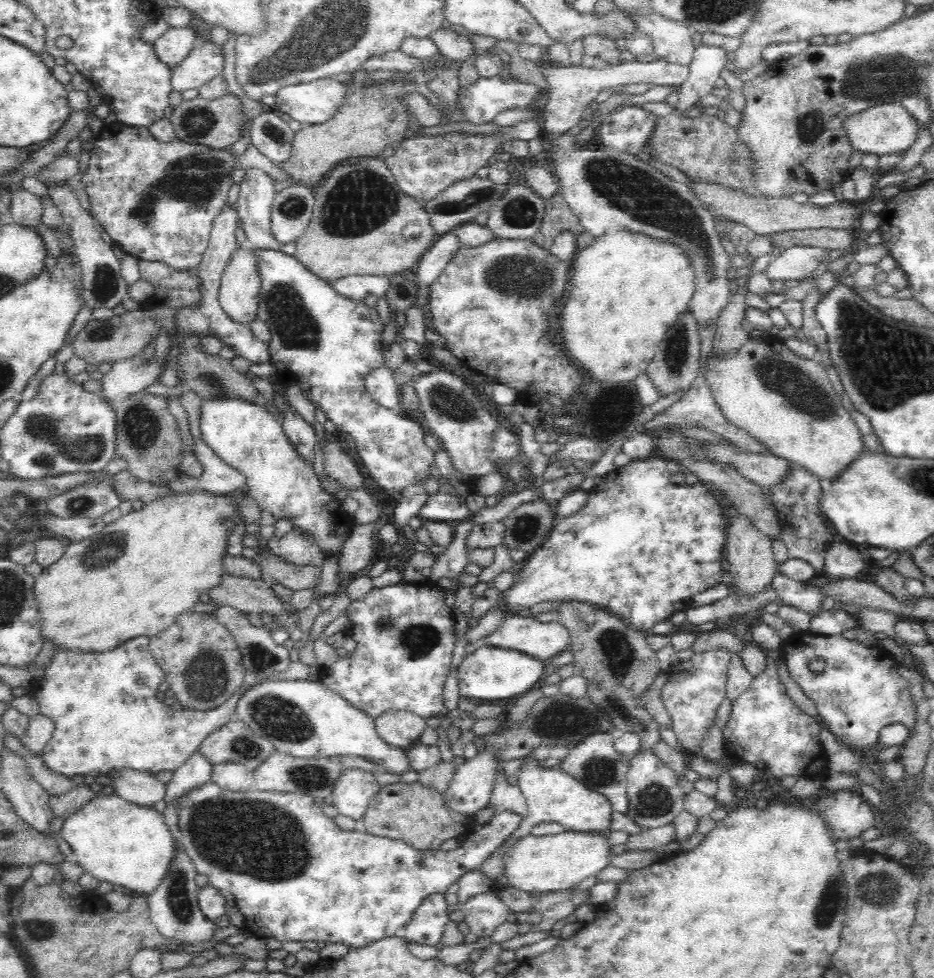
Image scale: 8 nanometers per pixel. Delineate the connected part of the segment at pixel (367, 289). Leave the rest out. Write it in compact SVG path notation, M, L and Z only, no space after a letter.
M354 275L332 282L334 290L342 297L352 301L363 301L366 296L384 298L389 289L387 276Z

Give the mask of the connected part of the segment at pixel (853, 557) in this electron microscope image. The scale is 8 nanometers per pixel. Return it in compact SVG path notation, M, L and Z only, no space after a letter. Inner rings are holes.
M836 542L825 556L823 576L833 579L854 578L865 568L862 554L846 542Z

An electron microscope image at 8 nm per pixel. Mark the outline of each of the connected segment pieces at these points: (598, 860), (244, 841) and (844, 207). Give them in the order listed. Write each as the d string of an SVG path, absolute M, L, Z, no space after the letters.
M565 831L546 836L528 834L499 857L504 861L503 873L508 887L540 894L577 888L584 879L597 876L611 862L610 849L606 834Z
M211 780L202 784L198 788L194 788L187 794L182 794L174 807L177 810L177 826L179 829L179 839L181 849L186 852L186 855L195 866L197 874L208 877L211 886L214 886L218 891L229 890L234 896L236 907L244 914L245 929L248 929L251 934L258 937L272 937L276 940L316 940L316 942L326 943L342 943L347 944L351 949L361 948L370 942L376 942L382 938L386 938L395 934L395 932L406 926L410 920L414 910L420 906L420 903L426 900L427 897L435 893L445 893L447 888L458 883L458 880L470 872L470 870L478 869L482 863L496 855L496 852L510 840L510 836L516 832L523 820L514 812L497 811L497 813L486 824L477 824L472 831L458 838L459 846L452 851L434 850L417 850L406 844L402 840L391 840L380 836L372 836L369 833L363 832L360 827L353 831L342 830L334 818L328 818L321 807L314 803L314 797L308 796L306 793L297 792L262 792L258 789L250 789L248 792L230 792L226 789L221 789L215 782Z
M693 181L691 189L704 206L713 208L716 214L721 214L732 222L745 224L760 236L782 232L782 230L810 228L842 230L858 225L859 217L856 214L856 206L854 206L852 200L836 200L830 206L820 208L808 201L806 203L796 203L791 196L780 198L752 197L752 195L746 195L746 193L739 190L696 181Z

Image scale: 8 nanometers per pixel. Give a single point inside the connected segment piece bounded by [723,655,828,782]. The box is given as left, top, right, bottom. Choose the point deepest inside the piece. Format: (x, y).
(765, 725)

